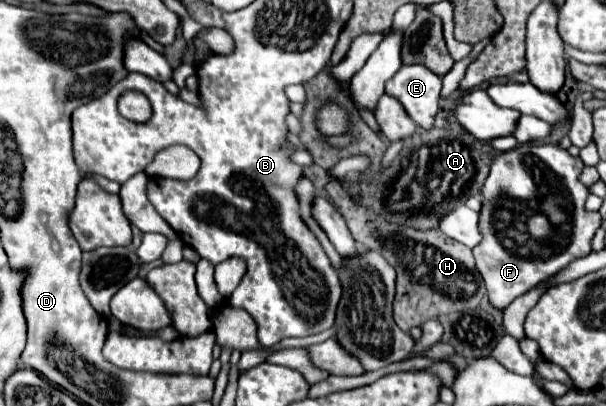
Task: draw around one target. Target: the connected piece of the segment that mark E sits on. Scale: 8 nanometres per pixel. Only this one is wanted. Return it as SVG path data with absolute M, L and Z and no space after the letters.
M403 65L385 85L385 93L395 97L407 115L421 129L431 129L439 111L441 79L425 65Z

